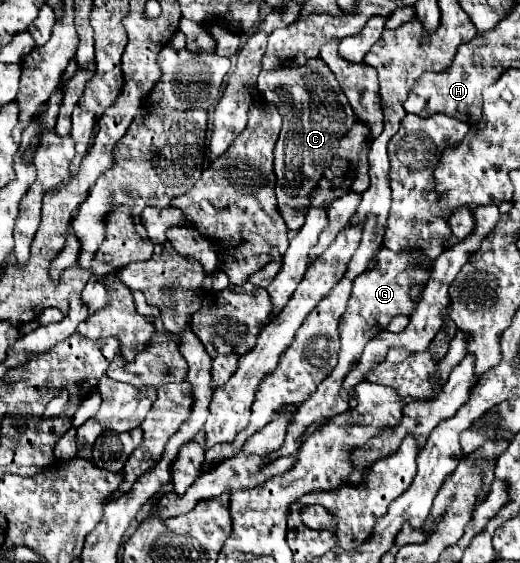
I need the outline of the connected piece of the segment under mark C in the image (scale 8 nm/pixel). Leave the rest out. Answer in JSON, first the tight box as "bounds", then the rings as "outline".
{"bounds":[257,60,355,230],"outline":[[[309,60],[303,68],[279,68],[261,72],[257,88],[267,102],[279,108],[283,114],[283,130],[275,146],[275,174],[277,174],[277,202],[281,216],[289,230],[299,230],[309,210],[309,196],[317,188],[325,168],[329,168],[341,138],[355,122],[355,114],[347,104],[345,94],[337,86],[333,72],[319,64],[321,60]]]}

